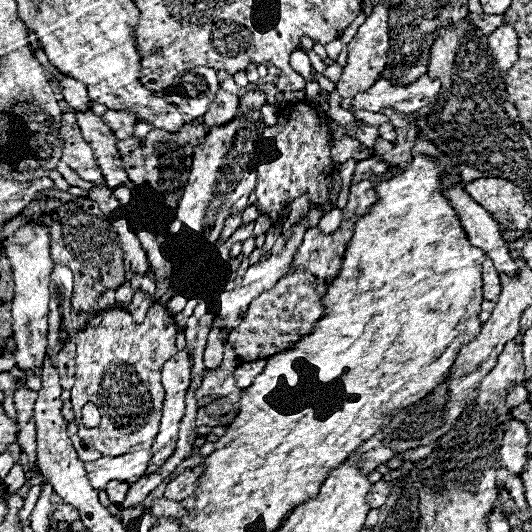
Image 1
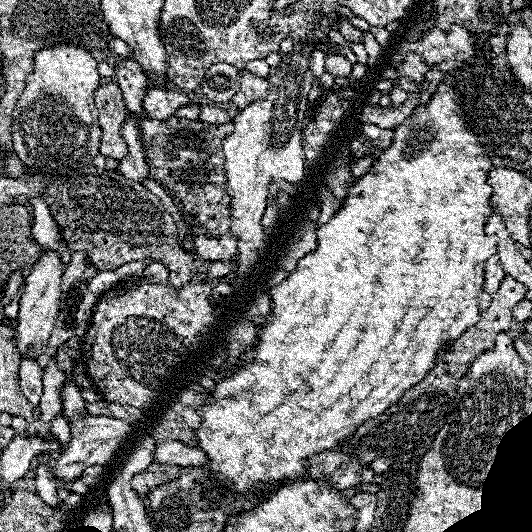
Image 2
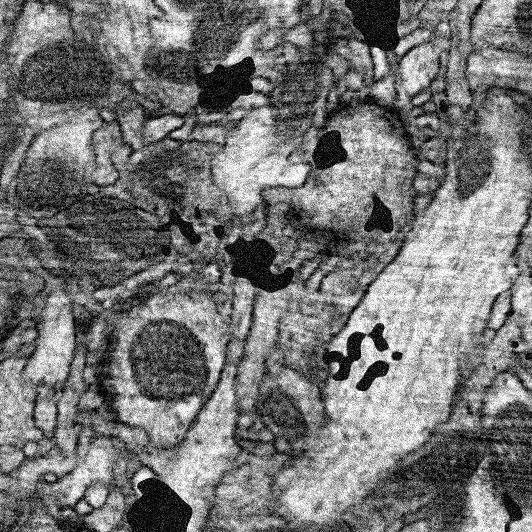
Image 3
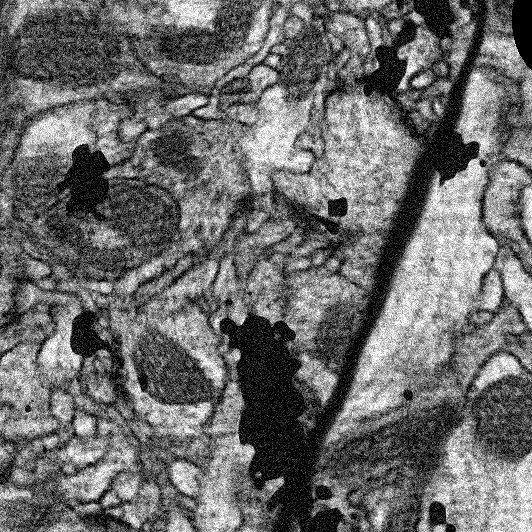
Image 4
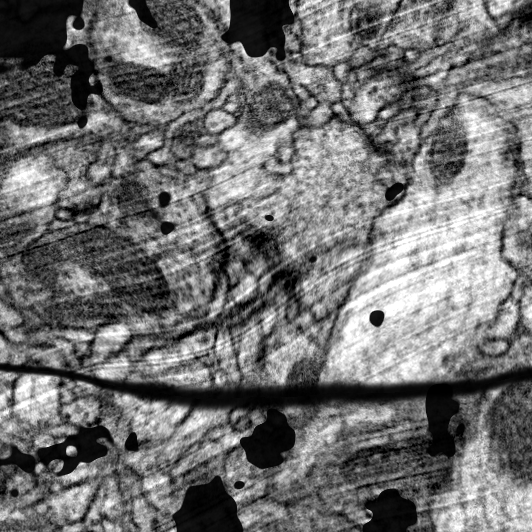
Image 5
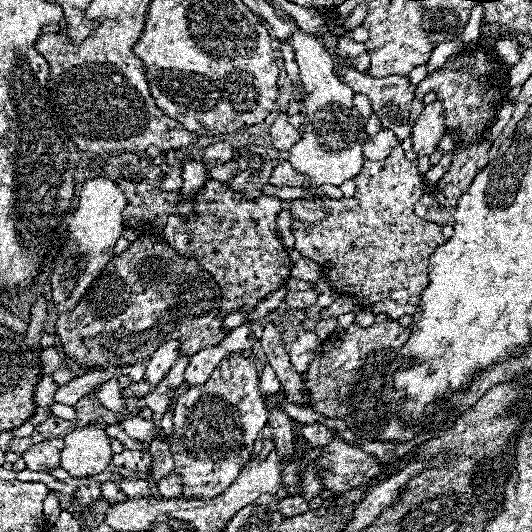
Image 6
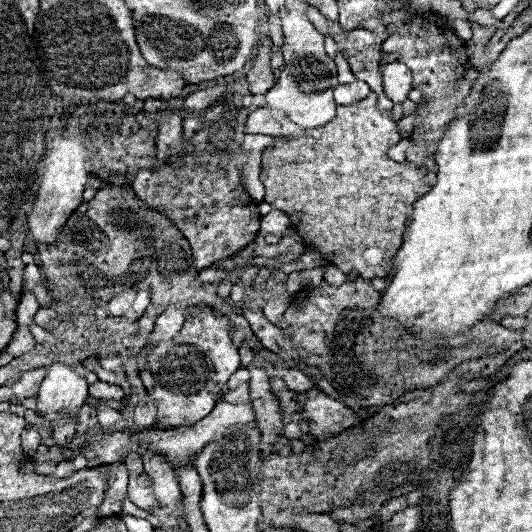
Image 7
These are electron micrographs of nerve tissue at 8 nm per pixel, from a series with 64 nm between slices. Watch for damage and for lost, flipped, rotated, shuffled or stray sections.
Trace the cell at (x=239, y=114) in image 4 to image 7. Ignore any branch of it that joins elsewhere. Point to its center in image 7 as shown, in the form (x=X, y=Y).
(x=272, y=123)

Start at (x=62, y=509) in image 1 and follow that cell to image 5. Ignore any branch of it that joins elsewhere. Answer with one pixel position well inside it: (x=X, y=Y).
(x=111, y=500)

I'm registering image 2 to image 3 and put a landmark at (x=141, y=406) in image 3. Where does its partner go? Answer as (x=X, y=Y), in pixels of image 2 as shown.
(x=130, y=389)

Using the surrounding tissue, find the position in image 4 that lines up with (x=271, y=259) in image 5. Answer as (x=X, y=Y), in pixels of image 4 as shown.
(x=302, y=229)

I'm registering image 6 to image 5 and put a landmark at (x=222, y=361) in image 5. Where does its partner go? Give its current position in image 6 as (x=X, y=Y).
(x=270, y=353)

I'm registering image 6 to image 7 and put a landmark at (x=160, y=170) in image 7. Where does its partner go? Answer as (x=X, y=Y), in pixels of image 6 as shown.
(x=188, y=218)

